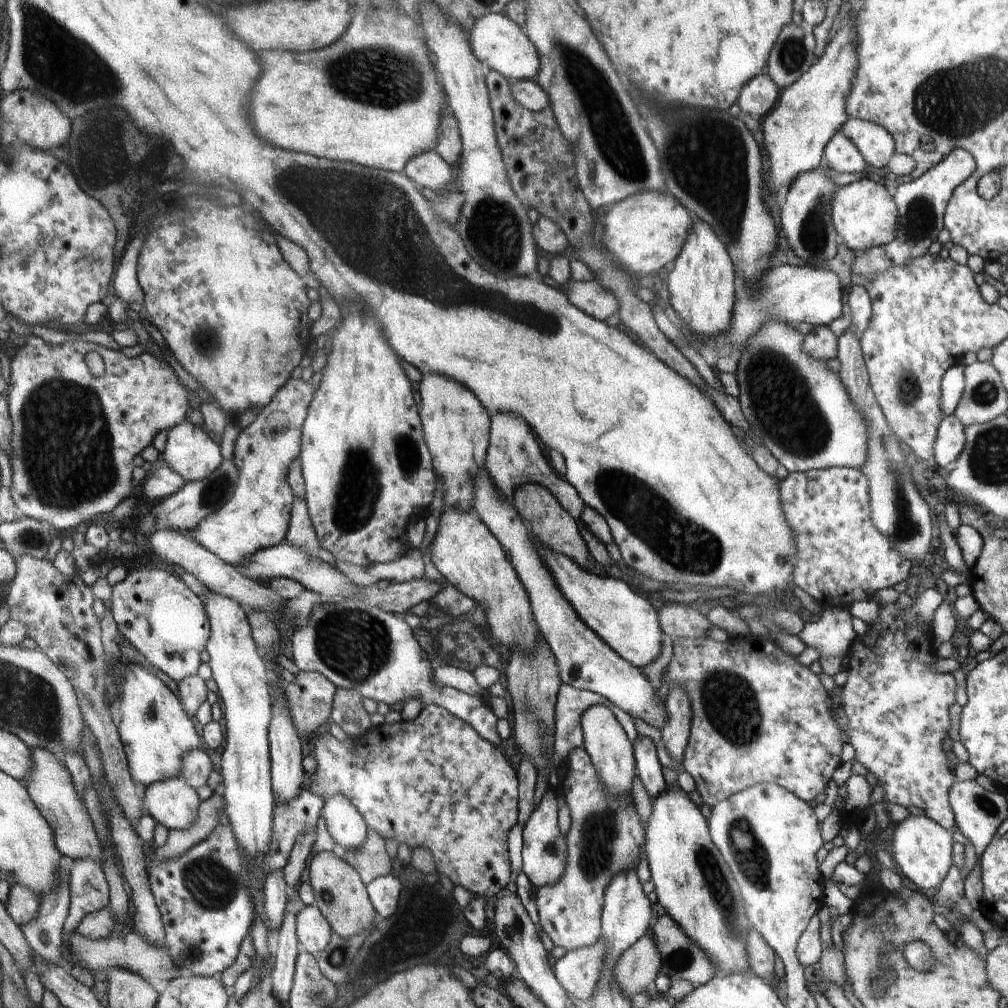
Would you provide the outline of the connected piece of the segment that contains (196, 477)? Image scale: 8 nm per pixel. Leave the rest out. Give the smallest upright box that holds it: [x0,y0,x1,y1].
[163,421,224,482]

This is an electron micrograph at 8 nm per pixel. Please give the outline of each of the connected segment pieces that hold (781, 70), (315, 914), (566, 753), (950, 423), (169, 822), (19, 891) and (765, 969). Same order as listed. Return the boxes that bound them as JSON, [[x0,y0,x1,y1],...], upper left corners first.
[[766,22,814,90],[296,904,333,956],[553,683,610,767],[931,413,965,467],[145,777,203,830],[6,884,42,927],[747,928,776,982]]

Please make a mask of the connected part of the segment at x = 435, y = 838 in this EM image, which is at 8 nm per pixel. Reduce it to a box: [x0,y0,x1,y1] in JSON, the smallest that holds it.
[310,704,518,899]

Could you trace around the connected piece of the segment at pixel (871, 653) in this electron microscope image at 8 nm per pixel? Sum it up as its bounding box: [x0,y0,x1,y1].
[838,588,960,832]

